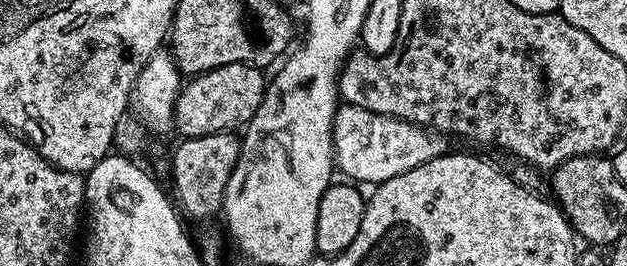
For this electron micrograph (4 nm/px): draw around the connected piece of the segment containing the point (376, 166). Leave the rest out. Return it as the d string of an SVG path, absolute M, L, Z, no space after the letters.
M340 105L335 112L333 124L333 148L335 164L340 175L346 176L352 183L378 184L393 180L401 172L409 172L430 158L439 158L448 153L448 135L428 129L426 126L414 126L404 118L390 118L365 108Z

